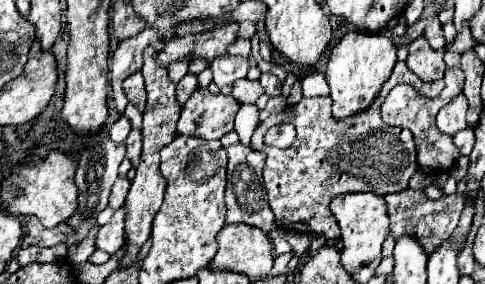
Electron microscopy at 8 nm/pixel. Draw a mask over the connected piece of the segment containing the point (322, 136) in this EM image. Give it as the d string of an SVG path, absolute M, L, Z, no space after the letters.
M398 64L394 68L394 74L390 76L390 80L384 84L384 88L380 90L380 94L376 96L376 100L372 102L372 106L368 106L364 112L358 112L356 116L348 116L346 120L334 120L331 114L332 99L329 95L315 96L311 98L302 98L296 106L282 110L276 116L270 116L268 120L264 120L252 134L252 148L260 148L262 146L262 136L266 134L268 128L288 122L292 126L296 126L296 142L286 148L286 150L274 150L274 148L266 148L266 164L264 164L264 186L268 190L268 202L270 208L276 216L276 224L280 228L286 230L294 230L294 232L314 232L314 234L324 234L326 238L338 238L340 236L340 228L336 218L328 210L328 204L332 198L336 198L338 194L346 194L346 192L372 192L372 194L392 194L392 192L400 192L404 188L408 188L408 180L410 176L418 170L416 164L416 148L414 148L414 138L408 130L404 128L392 128L388 124L382 122L380 118L380 104L384 102L386 94L390 92L390 88L398 82L408 82L416 88L416 92L420 92L422 96L436 96L442 88L444 88L444 80L432 82L432 84L424 84L418 80L418 76L410 74L406 70L404 64Z

